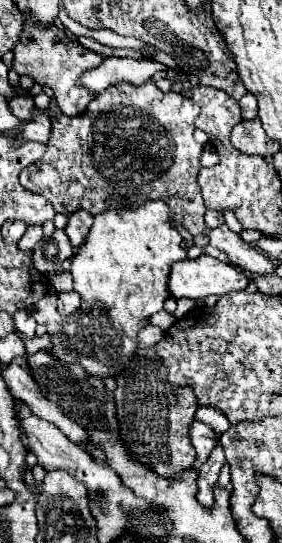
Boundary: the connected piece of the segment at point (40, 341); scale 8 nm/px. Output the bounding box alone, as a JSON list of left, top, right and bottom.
[18,333,51,356]

